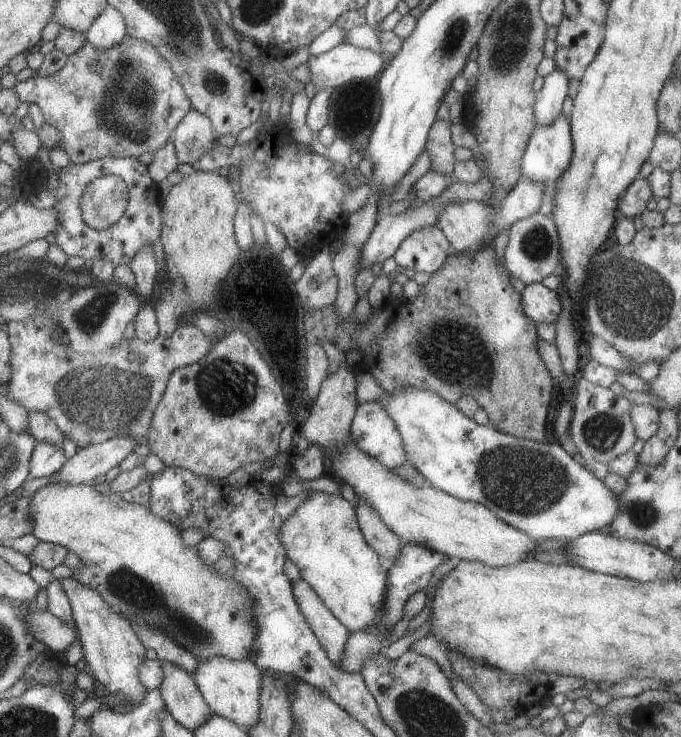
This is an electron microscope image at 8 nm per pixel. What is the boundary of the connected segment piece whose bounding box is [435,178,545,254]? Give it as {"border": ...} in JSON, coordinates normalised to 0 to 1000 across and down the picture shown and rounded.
{"border":[[[762,242],[747,263],[727,280],[715,280],[706,273],[661,273],[653,277],[653,282],[642,293],[639,307],[643,307],[645,312],[653,318],[664,342],[671,342],[671,345],[683,342],[683,339],[700,342],[703,336],[722,331],[727,320],[737,312],[744,312],[758,299],[774,296],[790,288],[794,269],[797,269],[797,258],[800,258],[800,250],[780,247],[774,242]]]}

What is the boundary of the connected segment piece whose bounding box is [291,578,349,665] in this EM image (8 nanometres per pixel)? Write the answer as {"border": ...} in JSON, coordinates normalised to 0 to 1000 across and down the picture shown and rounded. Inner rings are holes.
{"border":[[[445,786],[427,790],[427,798],[439,830],[465,864],[471,879],[490,902],[498,901],[512,856],[480,828]]]}

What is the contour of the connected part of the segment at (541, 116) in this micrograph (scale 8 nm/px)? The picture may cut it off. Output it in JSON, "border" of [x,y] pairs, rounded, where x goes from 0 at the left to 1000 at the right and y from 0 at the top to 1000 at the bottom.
{"border":[[[821,92],[799,104],[794,122],[786,126],[783,160],[787,171],[806,168],[825,152],[827,136],[833,133],[834,111],[836,106]]]}

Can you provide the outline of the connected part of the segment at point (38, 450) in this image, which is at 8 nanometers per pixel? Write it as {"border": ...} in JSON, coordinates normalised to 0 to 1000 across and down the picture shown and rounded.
{"border":[[[57,600],[43,623],[41,650],[81,643],[97,624],[90,607],[75,600]]]}

